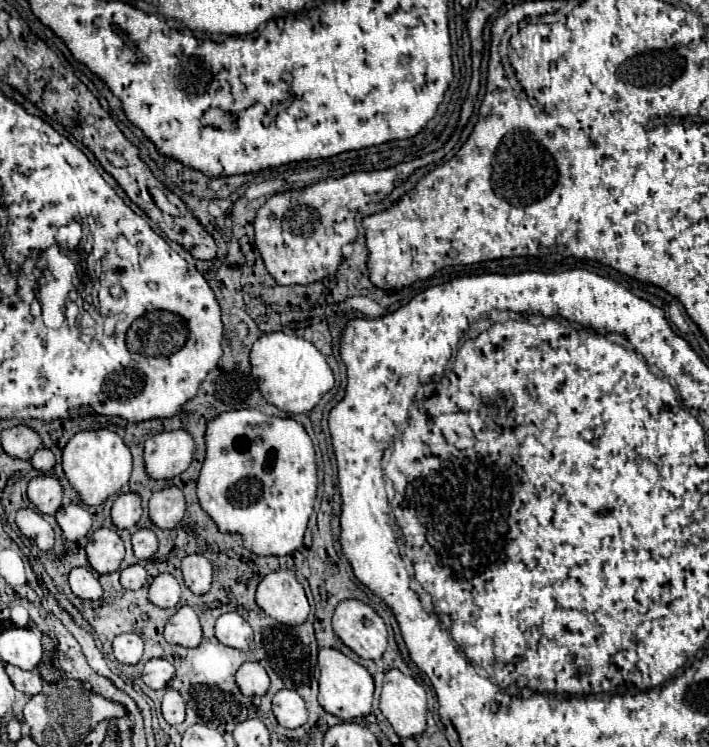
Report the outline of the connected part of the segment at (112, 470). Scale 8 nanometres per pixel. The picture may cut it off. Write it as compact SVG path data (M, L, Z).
M110 429L80 431L76 433L62 451L62 469L70 487L78 493L86 505L102 505L108 497L116 495L130 479L132 455L126 443Z

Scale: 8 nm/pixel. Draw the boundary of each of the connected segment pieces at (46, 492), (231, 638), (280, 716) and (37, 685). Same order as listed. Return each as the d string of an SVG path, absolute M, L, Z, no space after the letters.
M40 475L28 483L26 491L30 503L44 515L54 515L62 501L62 485L56 477Z
M224 613L216 621L216 637L226 647L248 649L252 643L252 627L238 613Z
M282 689L274 695L274 715L278 723L286 729L298 729L308 719L304 699L290 689Z
M6 665L6 673L8 673L12 685L14 685L18 691L22 691L22 693L26 693L26 695L36 695L36 693L42 691L42 679L40 679L38 673L22 671L22 669L14 667L14 665Z

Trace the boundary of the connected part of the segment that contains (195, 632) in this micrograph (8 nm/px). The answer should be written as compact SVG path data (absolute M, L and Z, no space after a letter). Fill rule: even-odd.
M180 607L166 623L164 639L182 647L196 647L202 641L198 615L190 607Z

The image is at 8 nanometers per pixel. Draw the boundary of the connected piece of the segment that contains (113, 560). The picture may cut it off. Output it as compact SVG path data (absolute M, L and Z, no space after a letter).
M98 529L90 535L86 545L88 563L100 575L112 573L124 559L124 543L114 529Z

